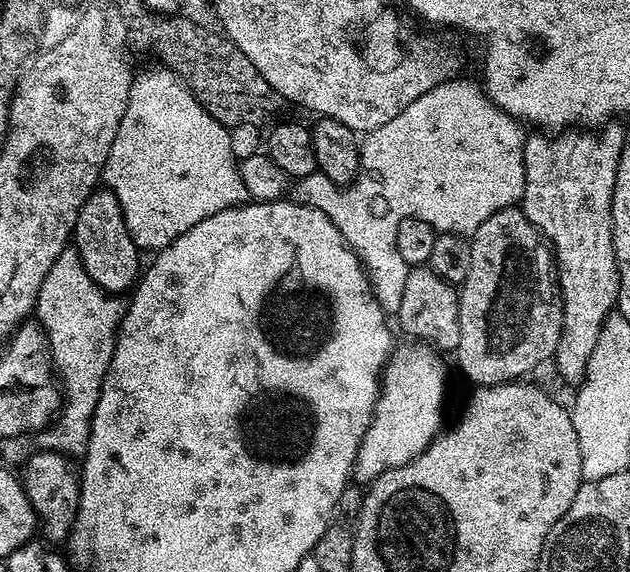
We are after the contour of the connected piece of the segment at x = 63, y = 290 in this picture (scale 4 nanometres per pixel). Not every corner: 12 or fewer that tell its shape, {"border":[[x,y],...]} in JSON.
{"border":[[74,247],[45,274],[33,316],[65,403],[44,449],[86,452],[124,297]]}

